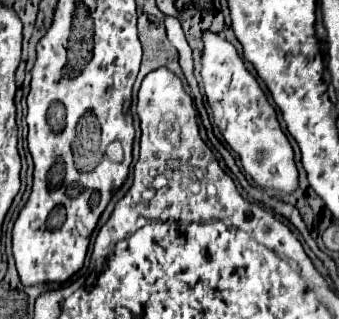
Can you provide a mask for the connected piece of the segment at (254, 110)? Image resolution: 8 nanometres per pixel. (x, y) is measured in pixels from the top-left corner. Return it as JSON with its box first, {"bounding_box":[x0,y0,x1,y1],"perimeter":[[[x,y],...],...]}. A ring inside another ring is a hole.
{"bounding_box":[200,30,300,194],"perimeter":[[[212,30],[202,32],[202,44],[204,50],[200,58],[200,76],[204,84],[204,94],[224,140],[240,156],[244,170],[254,178],[260,188],[286,194],[296,192],[300,180],[294,162],[294,150],[284,132],[280,130],[278,116],[266,100],[266,94],[258,86],[256,78],[246,70],[236,48],[224,36]]]}

